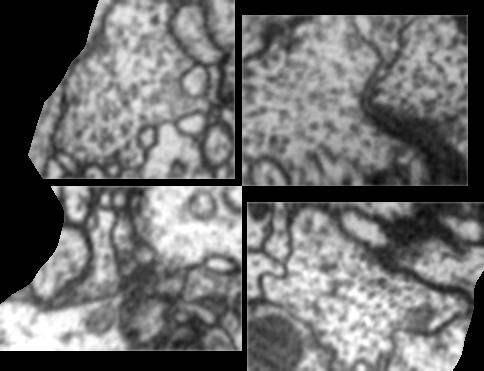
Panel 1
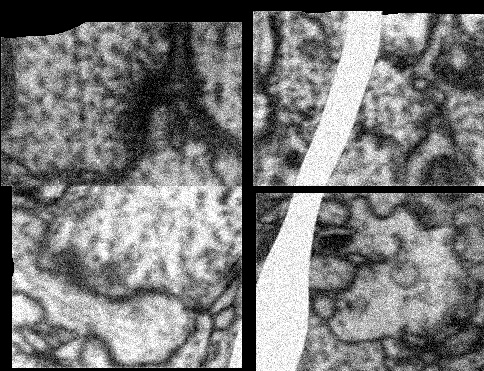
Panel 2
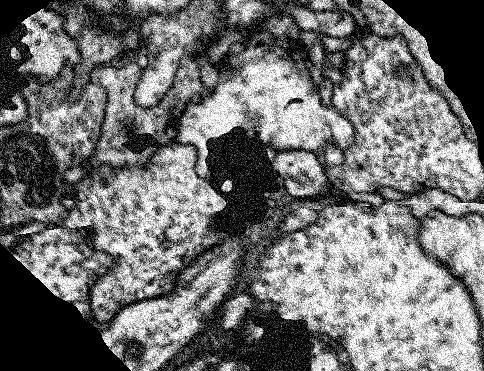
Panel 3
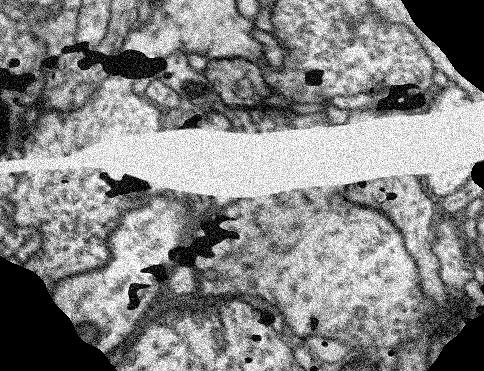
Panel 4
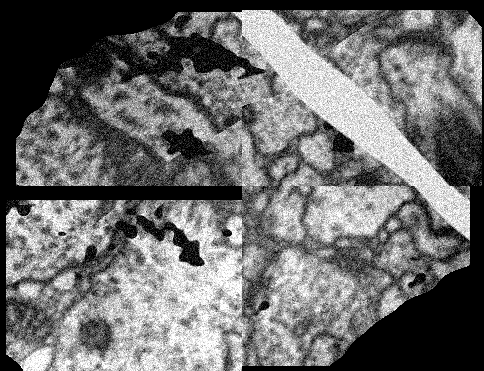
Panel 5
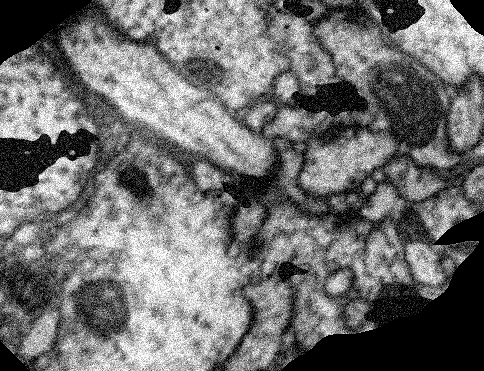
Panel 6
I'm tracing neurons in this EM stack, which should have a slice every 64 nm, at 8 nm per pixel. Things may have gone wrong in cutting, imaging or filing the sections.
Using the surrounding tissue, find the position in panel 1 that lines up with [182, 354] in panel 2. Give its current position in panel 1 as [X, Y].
[192, 29]

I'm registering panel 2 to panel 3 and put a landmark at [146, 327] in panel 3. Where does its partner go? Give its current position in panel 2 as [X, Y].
[232, 58]

